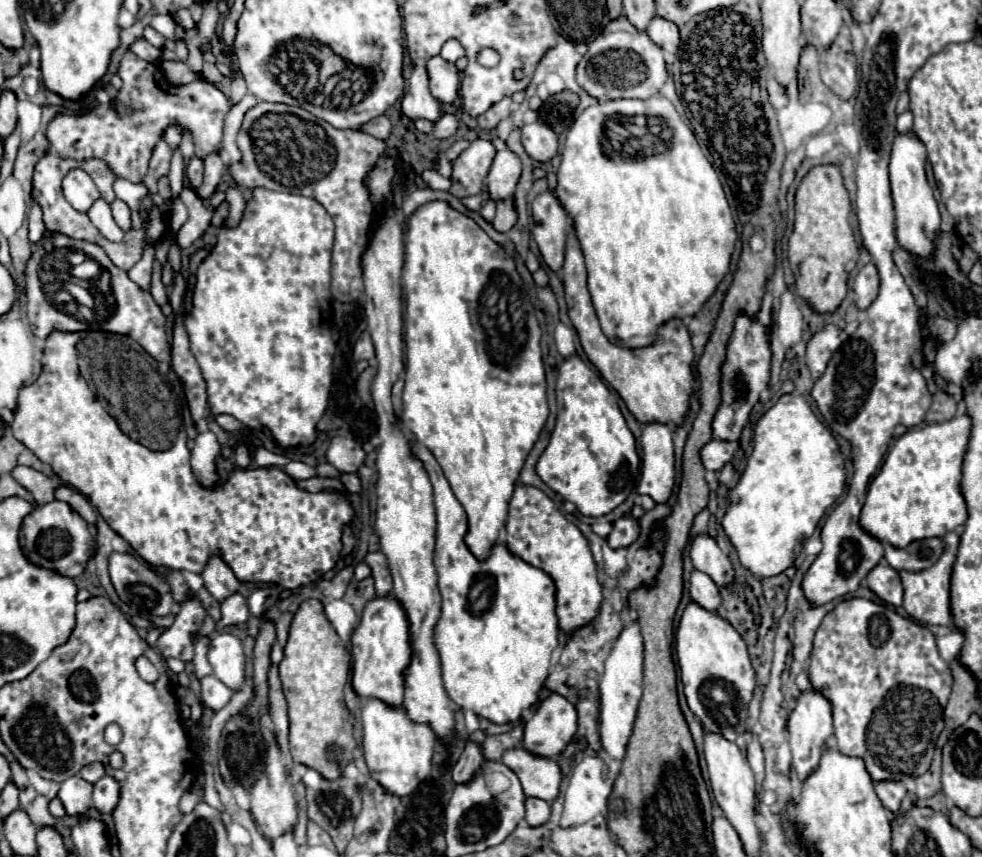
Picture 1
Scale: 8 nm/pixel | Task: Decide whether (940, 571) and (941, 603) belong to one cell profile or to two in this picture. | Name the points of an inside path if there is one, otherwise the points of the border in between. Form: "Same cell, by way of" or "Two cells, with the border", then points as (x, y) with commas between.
Same cell, by way of (939, 590)

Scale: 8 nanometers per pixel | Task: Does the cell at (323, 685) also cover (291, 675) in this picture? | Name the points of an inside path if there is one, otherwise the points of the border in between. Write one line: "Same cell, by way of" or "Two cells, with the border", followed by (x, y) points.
Same cell, by way of (313, 669), (291, 673)

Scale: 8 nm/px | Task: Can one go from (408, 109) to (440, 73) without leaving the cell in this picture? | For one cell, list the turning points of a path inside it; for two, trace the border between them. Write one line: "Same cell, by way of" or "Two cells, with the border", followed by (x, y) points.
Two cells, with the border (425, 62), (427, 72), (430, 74), (431, 94), (444, 107)

